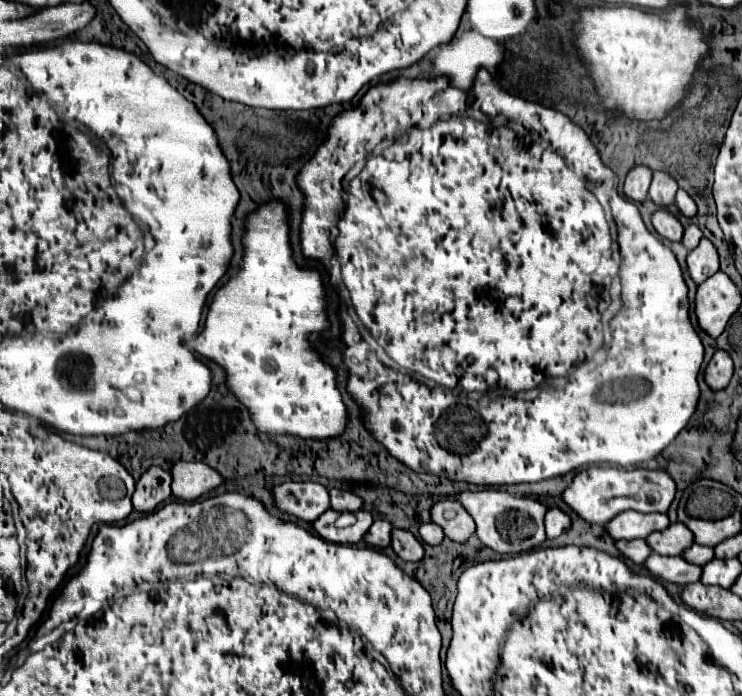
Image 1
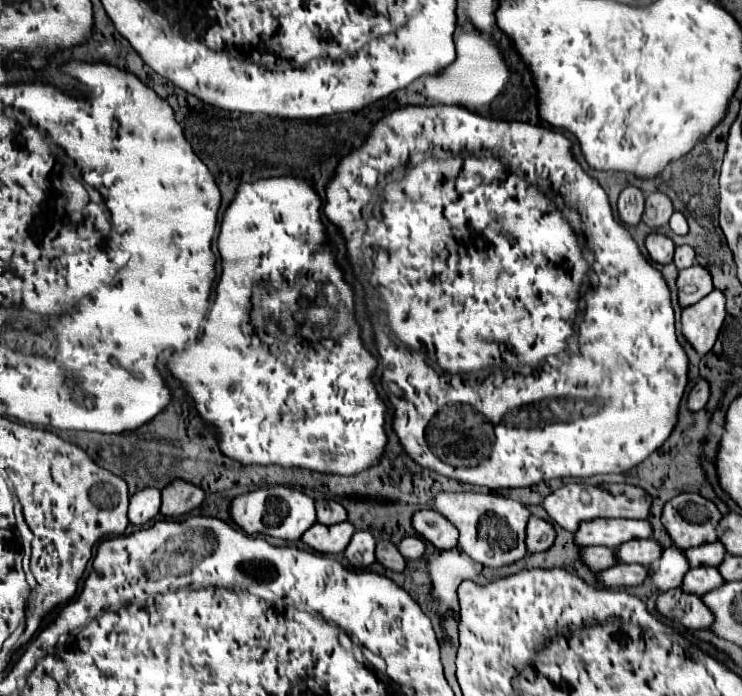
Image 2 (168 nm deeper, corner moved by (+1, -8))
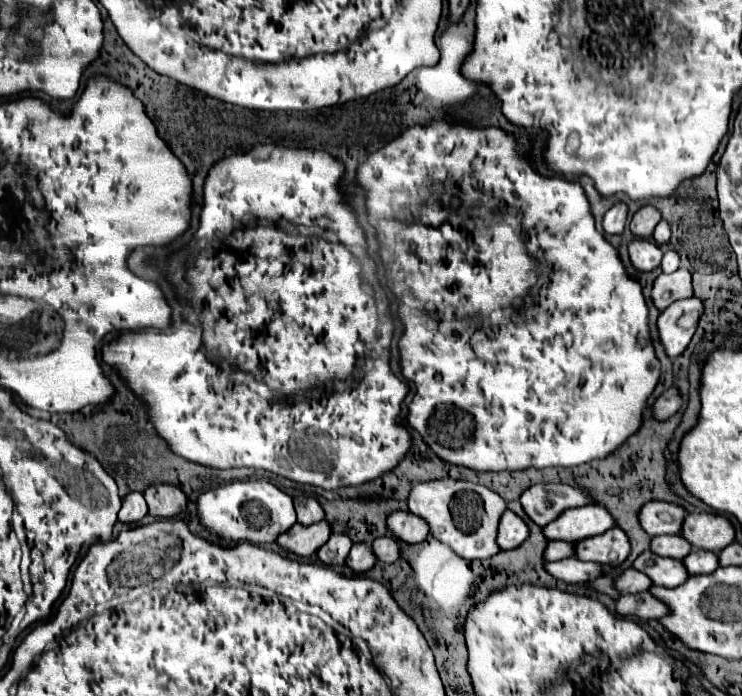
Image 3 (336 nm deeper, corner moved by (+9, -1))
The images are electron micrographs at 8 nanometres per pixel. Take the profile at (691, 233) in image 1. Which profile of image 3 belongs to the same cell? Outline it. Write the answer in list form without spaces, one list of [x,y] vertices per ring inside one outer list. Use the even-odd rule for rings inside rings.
[[[666,250],[660,268],[662,268],[662,272],[666,272],[666,274],[678,270],[678,268],[680,268],[680,254],[678,254],[676,250]]]

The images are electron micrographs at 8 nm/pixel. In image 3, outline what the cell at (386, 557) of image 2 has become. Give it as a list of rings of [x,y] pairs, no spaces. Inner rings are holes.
[[[364,542],[354,544],[350,550],[350,556],[346,560],[346,564],[356,572],[368,572],[376,562],[378,562],[378,558],[376,558],[372,546],[364,544]]]

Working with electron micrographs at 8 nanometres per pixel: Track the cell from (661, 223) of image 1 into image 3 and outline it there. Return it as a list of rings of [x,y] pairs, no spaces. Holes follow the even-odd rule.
[[[634,238],[628,246],[630,250],[630,260],[638,270],[654,270],[660,266],[662,260],[662,250],[658,248],[656,242],[650,242],[646,238]]]

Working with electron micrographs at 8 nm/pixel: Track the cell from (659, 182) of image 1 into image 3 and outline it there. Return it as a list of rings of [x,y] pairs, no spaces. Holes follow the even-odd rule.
[[[644,204],[640,206],[634,216],[632,216],[632,222],[630,222],[630,228],[634,232],[634,236],[638,238],[650,238],[656,224],[662,220],[658,208],[654,208],[652,204]]]

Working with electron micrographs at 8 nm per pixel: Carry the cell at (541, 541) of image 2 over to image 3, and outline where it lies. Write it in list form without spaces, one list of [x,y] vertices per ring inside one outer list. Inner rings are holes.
[[[506,510],[502,514],[502,526],[498,528],[498,544],[502,544],[502,550],[514,550],[526,538],[530,536],[530,528],[526,522],[512,510]]]

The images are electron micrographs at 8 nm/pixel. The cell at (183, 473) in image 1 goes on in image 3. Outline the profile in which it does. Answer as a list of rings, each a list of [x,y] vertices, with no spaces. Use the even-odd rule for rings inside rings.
[[[154,484],[144,490],[144,498],[148,502],[148,514],[156,518],[172,518],[188,504],[182,488],[174,484]]]

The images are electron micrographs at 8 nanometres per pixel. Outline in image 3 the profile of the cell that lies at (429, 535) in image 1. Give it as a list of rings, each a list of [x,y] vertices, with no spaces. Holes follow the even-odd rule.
[[[382,536],[382,538],[374,540],[372,546],[374,546],[374,552],[376,552],[376,556],[378,556],[380,562],[394,564],[400,558],[400,544],[392,536]]]

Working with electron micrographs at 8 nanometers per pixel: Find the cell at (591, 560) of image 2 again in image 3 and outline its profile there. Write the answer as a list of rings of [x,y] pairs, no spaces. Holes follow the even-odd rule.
[[[554,540],[548,544],[546,548],[546,558],[550,562],[554,560],[564,560],[564,558],[572,558],[576,554],[576,544],[574,542],[560,542],[560,540]]]

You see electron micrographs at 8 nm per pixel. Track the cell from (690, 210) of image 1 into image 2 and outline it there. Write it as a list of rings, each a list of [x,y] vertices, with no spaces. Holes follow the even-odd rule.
[[[676,211],[670,219],[670,229],[676,233],[676,235],[686,235],[688,233],[688,223],[684,219],[684,215],[680,211]]]

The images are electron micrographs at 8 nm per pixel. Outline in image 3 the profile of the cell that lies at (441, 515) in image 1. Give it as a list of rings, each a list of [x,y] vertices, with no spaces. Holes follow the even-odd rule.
[[[396,510],[388,516],[388,528],[394,532],[398,540],[404,540],[408,544],[424,542],[426,536],[430,536],[430,526],[424,518],[414,516],[408,510]]]

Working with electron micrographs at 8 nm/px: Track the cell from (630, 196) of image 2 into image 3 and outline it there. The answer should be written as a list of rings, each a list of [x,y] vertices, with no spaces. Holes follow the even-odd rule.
[[[616,202],[604,216],[604,230],[608,234],[620,234],[628,220],[628,206],[624,202]]]

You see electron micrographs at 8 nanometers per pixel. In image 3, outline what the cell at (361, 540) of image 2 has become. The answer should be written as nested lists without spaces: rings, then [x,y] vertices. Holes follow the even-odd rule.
[[[334,532],[330,540],[318,550],[318,558],[328,566],[344,566],[350,548],[352,548],[350,536]]]

